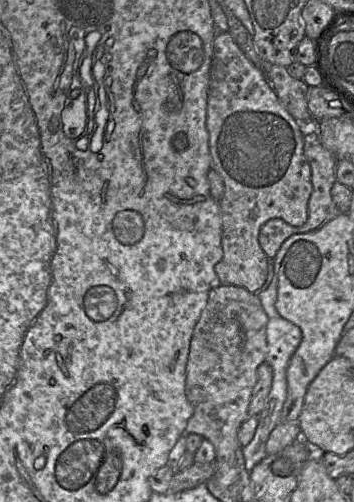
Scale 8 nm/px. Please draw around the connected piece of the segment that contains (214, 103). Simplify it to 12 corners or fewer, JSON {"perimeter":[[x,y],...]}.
{"perimeter":[[229,32],[207,104],[221,285],[257,293],[261,227],[308,219],[301,124]]}

